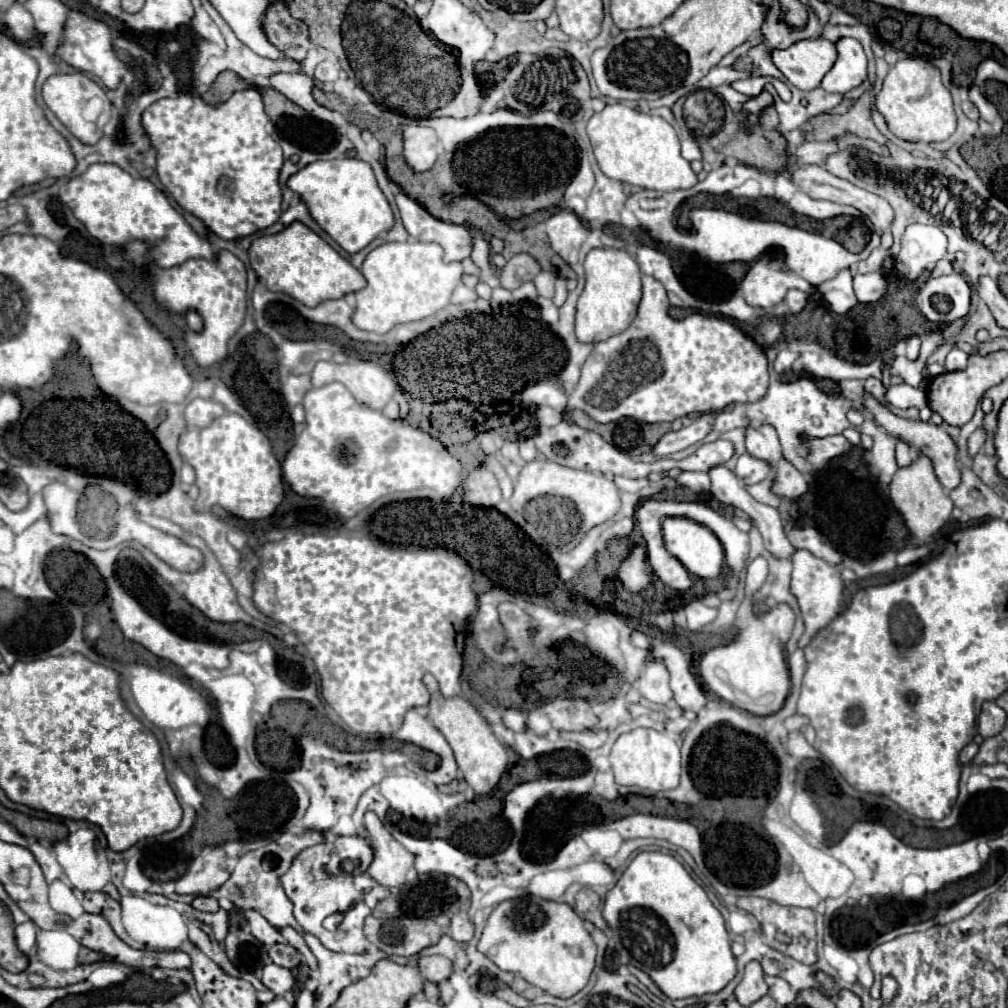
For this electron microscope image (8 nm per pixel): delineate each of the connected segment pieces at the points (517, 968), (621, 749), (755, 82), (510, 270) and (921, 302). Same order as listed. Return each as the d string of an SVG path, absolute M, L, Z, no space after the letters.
M520 897L520 899L500 903L488 917L478 949L488 959L492 959L502 971L510 971L526 979L528 983L540 987L542 991L564 999L576 995L586 987L596 959L596 943L592 941L592 935L586 931L584 921L574 913L574 909L566 903L542 901L536 897Z
M634 729L622 733L610 753L612 771L618 785L636 785L652 791L666 791L676 789L680 781L680 747L678 743L654 729Z
M770 76L748 77L748 79L734 82L732 87L741 93L754 97L762 92L767 83L774 83L774 81L776 79Z
M518 253L514 255L504 269L500 269L500 283L504 289L518 289L522 283L532 281L538 273L542 271L540 263L528 255L528 253Z
M960 273L930 279L916 295L916 305L934 323L952 323L970 309L970 287Z

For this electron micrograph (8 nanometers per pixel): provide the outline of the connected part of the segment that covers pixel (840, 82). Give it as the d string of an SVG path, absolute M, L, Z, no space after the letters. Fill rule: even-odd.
M844 37L836 43L838 61L822 79L822 89L828 93L846 95L848 91L860 87L866 81L866 55L856 39Z

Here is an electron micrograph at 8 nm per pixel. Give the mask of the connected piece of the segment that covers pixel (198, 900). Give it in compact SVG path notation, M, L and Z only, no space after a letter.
M194 897L192 907L198 909L198 911L208 911L208 913L214 913L214 911L220 909L220 905L214 897Z

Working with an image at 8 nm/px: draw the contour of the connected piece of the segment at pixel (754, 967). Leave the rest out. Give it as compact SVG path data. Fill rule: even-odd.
M750 961L744 969L744 977L736 987L736 999L744 1005L750 1007L754 1001L758 1001L760 997L764 997L768 993L768 987L764 983L764 973L762 973L762 965L758 961Z

